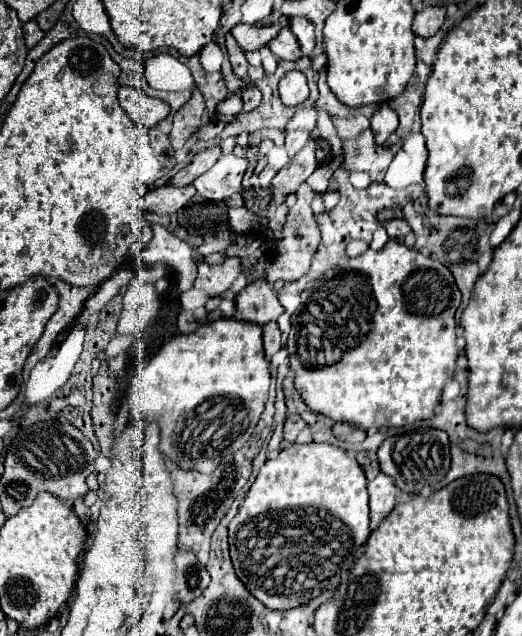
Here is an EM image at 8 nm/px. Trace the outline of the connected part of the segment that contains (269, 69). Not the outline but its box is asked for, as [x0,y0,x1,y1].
[262,46,278,74]

